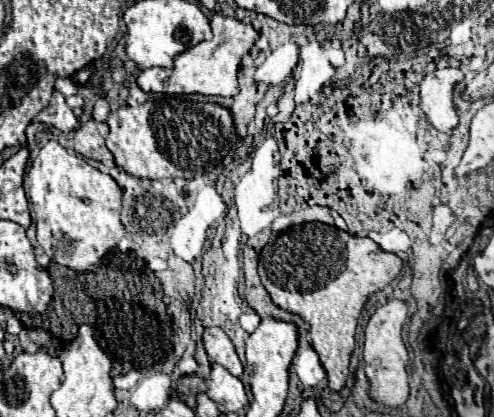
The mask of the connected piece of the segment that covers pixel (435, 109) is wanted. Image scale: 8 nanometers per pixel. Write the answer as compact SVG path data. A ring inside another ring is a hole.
M457 67L437 69L421 81L421 109L431 125L449 133L457 127L457 111L453 107L453 87L463 81L463 71Z

